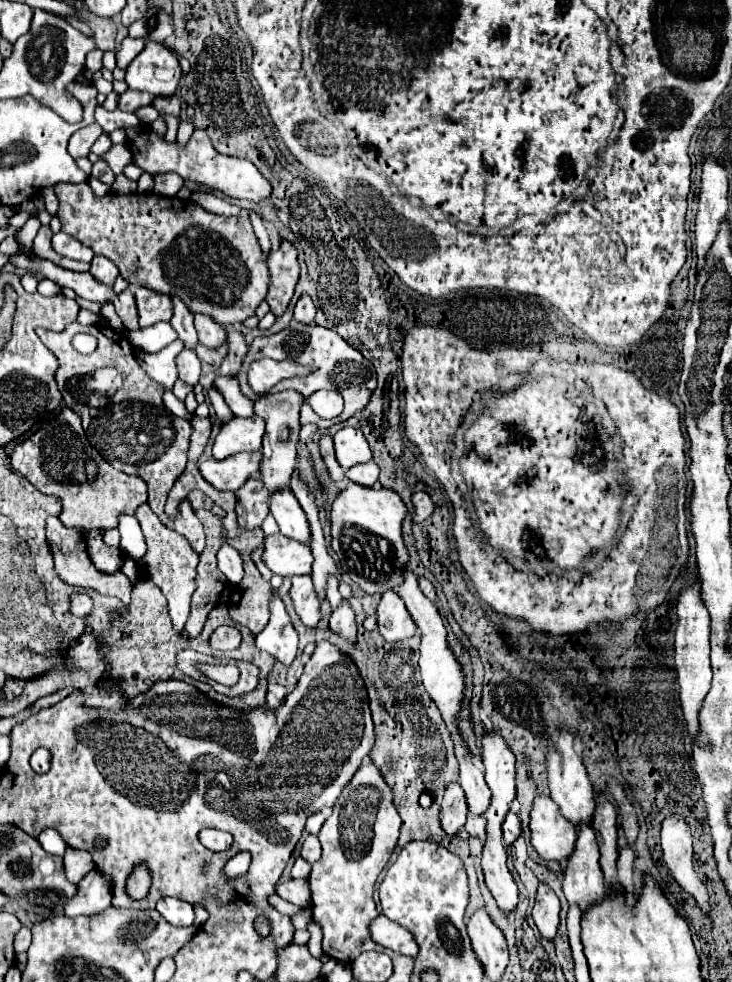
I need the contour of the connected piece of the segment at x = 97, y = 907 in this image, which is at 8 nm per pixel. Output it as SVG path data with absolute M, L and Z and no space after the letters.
M96 868L92 869L92 883L84 881L80 885L80 893L66 905L66 915L98 915L108 909L112 903L112 891L108 889L108 879L100 877Z

